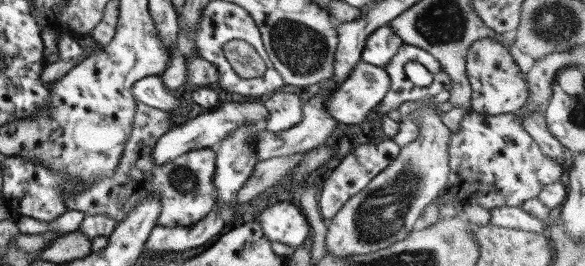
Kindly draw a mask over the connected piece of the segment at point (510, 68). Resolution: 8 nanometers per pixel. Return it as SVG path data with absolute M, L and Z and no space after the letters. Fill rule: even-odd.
M491 38L473 41L466 55L465 69L471 88L471 111L482 114L516 114L527 101L528 93L523 74L520 73L507 48L500 42Z

